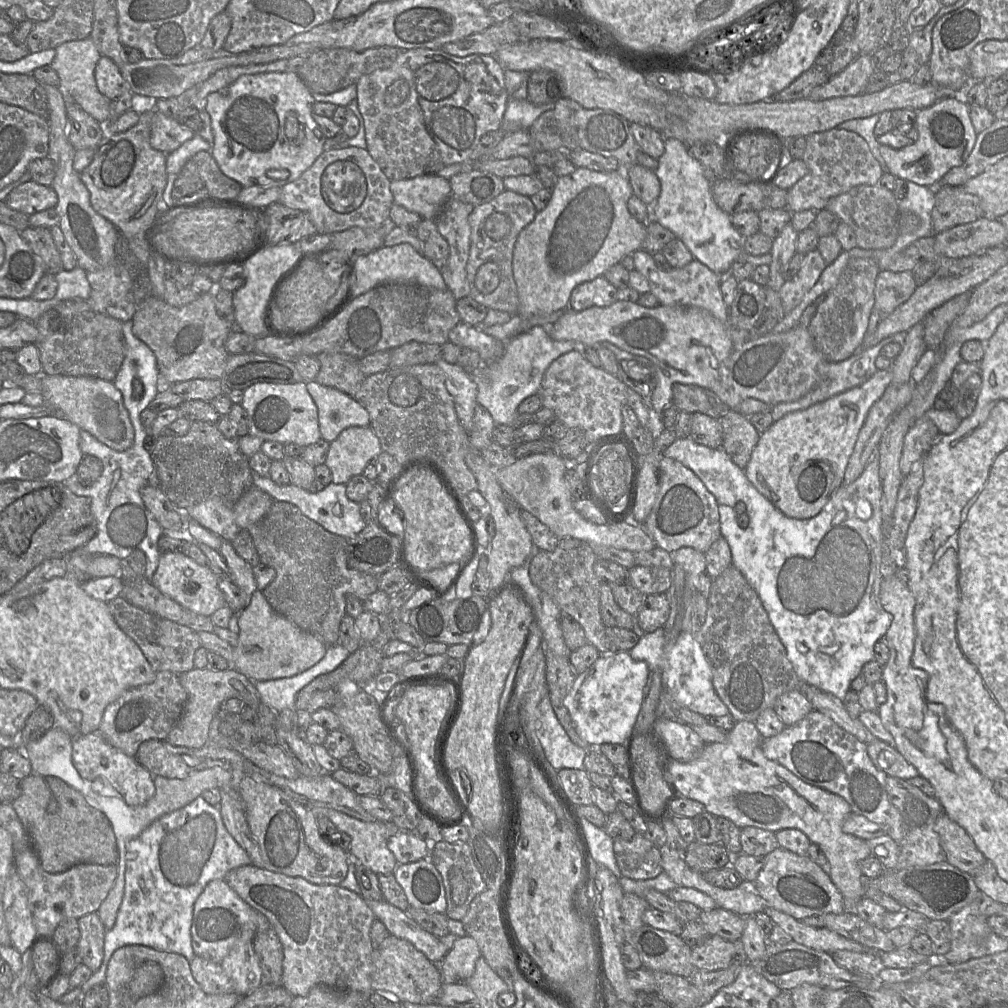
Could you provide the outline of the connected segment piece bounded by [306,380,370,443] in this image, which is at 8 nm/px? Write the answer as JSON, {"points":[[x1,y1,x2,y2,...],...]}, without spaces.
{"points":[[315,380,306,383,306,388,318,409,318,422,321,437,331,443,346,428,370,425,369,412,352,396,332,387,319,384]]}

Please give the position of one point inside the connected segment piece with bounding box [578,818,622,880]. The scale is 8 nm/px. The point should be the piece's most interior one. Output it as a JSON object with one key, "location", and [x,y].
{"location":[600,843]}

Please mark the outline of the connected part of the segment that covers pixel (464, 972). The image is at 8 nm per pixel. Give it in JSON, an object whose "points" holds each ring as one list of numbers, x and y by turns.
{"points":[[471,936,457,937,440,964,443,983,461,982,471,977,481,956,480,948]]}

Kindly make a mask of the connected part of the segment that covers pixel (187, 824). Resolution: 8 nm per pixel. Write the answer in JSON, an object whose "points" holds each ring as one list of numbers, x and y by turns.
{"points":[[201,796,197,797,193,802,186,805,185,807,176,810,174,812,171,812,169,814,166,814,161,818,157,819,150,826,148,826,139,836,128,841,126,844,125,861,126,861,126,871,125,871,124,895,118,910,116,922,114,926,110,930,107,930,105,933,104,956,103,956,101,966,97,971,93,972,92,976,82,985,80,985,79,987,69,989,59,999,59,1001,63,1004,68,1005,75,1000,80,1000,82,1005,82,996,86,991,88,991,94,985,105,984,107,967,112,954,116,949,125,945,139,944,160,951,178,953,183,955,190,963,192,959,195,957,193,947,192,947,192,940,191,940,191,925,192,925,193,908,194,908,195,901,197,900,199,895,203,892,204,888,210,881,216,879,224,880,226,875,231,870,243,865,251,864,247,852,236,842,236,840,233,838,233,836,228,832,227,828,225,827,219,808,216,806,211,806]]}

